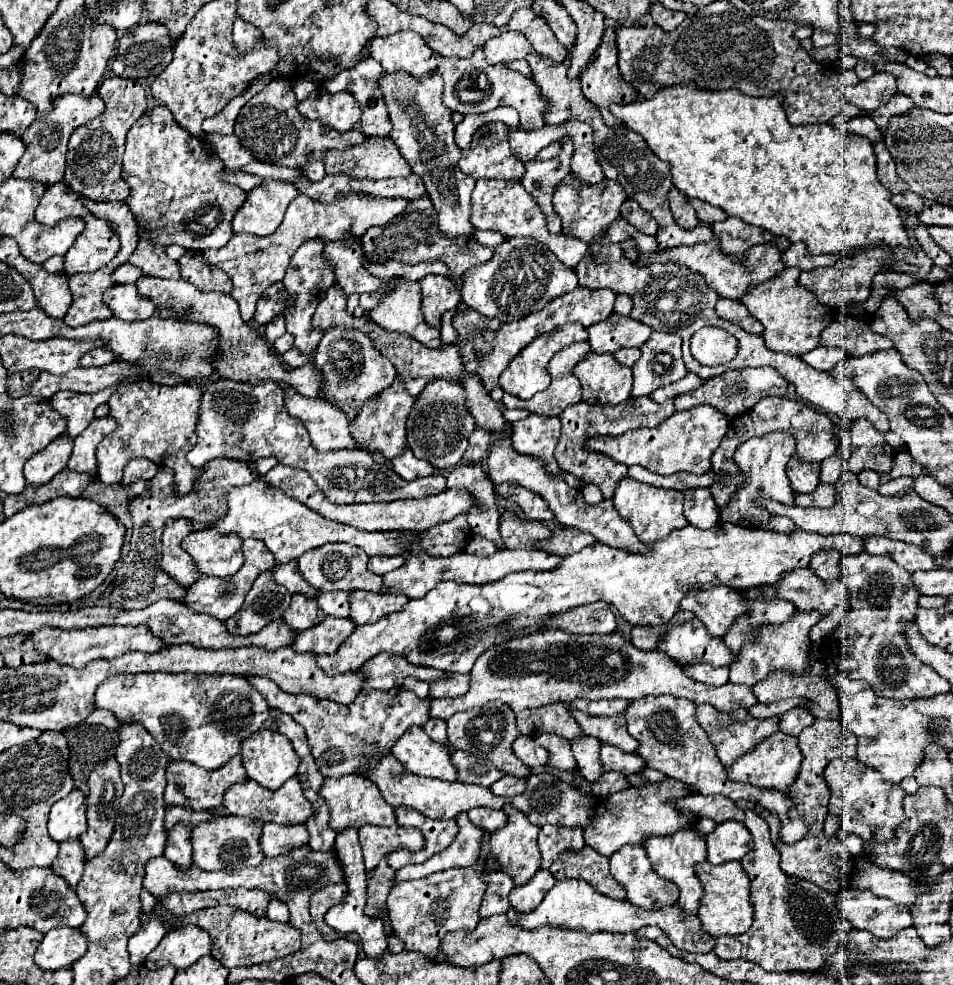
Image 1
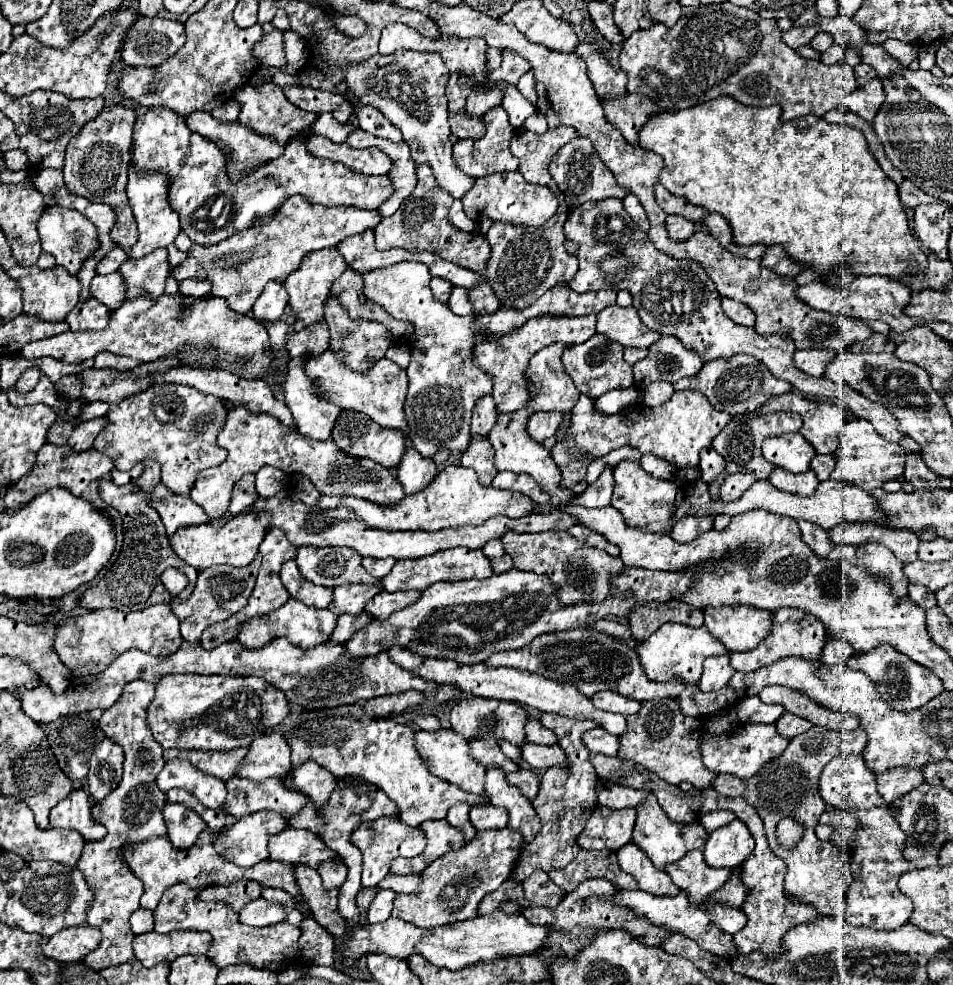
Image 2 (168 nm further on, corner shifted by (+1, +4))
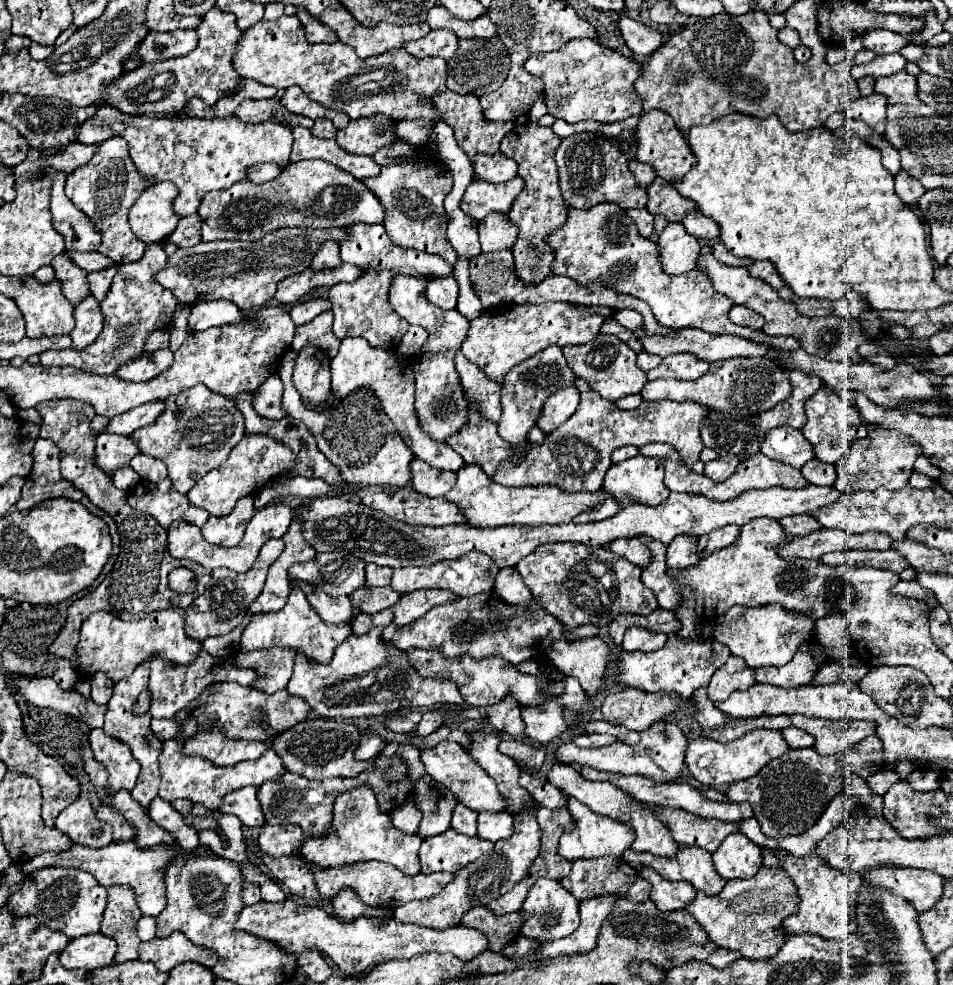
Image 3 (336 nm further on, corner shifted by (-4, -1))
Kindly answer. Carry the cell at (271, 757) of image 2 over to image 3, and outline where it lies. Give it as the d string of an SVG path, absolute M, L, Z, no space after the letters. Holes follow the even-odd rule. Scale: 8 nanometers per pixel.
M176 739L164 741L164 749L160 755L160 775L162 775L162 783L160 783L160 797L166 801L174 801L174 799L190 799L192 803L202 803L208 809L216 809L222 801L222 797L230 791L242 789L246 785L254 785L260 787L264 781L268 779L278 779L286 769L280 761L280 757L268 749L262 757L258 757L256 761L244 761L238 763L234 767L216 767L212 761L204 759L204 757L188 757L184 755L184 743L176 743Z

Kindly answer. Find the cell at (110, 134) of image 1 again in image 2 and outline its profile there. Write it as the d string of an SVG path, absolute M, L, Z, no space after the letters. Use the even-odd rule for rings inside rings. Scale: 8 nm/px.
M121 104L107 106L95 120L87 122L75 138L67 144L65 150L65 166L63 166L63 178L67 188L83 196L91 202L103 202L111 204L119 216L115 230L111 230L111 238L125 250L129 250L137 240L137 224L133 222L129 200L125 196L127 186L127 168L129 168L129 156L131 156L131 128L137 120L137 114L133 108L125 108ZM125 210L129 210L127 216L121 216Z

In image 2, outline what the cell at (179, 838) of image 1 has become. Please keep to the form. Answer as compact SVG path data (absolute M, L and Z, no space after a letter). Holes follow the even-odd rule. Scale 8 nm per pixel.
M165 804L163 818L167 824L167 838L175 848L189 848L197 842L199 834L207 828L203 818L199 818L191 808L183 804Z

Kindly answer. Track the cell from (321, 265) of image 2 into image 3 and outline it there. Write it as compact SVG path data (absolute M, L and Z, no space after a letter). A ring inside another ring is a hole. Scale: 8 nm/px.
M336 241L324 243L324 247L320 247L320 251L316 251L316 255L312 259L312 269L316 269L316 271L336 269L340 265L342 265L342 259L338 255L338 243Z

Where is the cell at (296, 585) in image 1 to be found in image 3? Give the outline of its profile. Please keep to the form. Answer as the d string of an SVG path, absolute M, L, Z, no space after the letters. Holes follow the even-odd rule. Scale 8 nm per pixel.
M292 583L292 587L298 587L306 593L308 603L320 613L320 617L326 623L332 625L350 625L354 619L354 607L350 603L350 597L332 597L320 591L318 587L310 587L308 583Z

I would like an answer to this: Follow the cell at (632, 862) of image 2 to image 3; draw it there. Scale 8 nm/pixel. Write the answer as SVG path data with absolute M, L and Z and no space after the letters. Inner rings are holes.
M642 867L640 875L652 883L650 901L656 903L660 911L684 909L696 897L696 889L688 881L662 879L656 871L650 871L650 867Z

